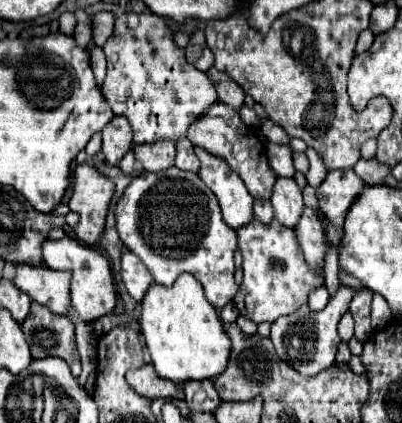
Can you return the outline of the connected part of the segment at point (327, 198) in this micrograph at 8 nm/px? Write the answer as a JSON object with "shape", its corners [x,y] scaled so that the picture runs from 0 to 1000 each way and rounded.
{"shape":[[[868,400],[818,404],[813,423],[789,442],[789,466],[799,499],[828,532],[853,537],[858,508],[878,485],[878,475],[903,452],[903,442],[908,433],[883,414],[883,404]]]}

